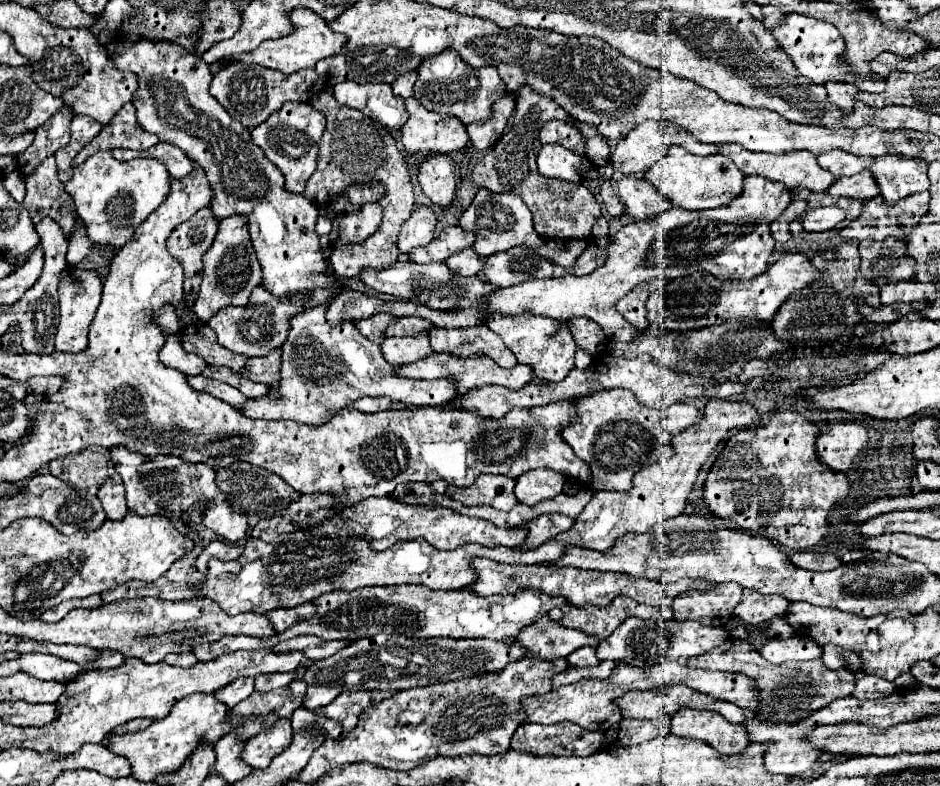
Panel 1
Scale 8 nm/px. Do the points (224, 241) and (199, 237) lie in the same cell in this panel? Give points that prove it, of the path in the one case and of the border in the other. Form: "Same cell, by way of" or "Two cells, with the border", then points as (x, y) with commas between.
Two cells, with the border (199, 293), (204, 272), (202, 257), (209, 250), (211, 244), (213, 244), (213, 240), (218, 232), (219, 221)

